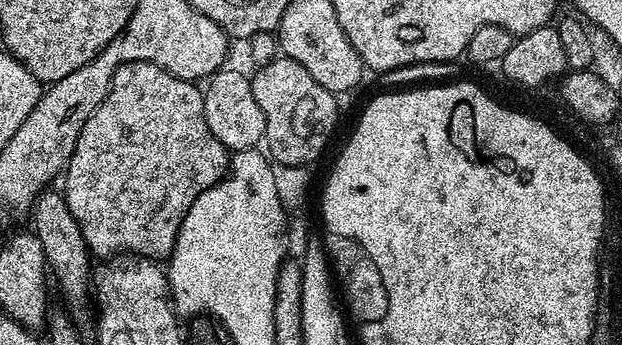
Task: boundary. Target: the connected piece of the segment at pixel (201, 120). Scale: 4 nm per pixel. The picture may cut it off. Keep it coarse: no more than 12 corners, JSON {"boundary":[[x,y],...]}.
{"boundary":[[113,73],[61,179],[92,256],[166,260],[228,174],[192,80]]}

